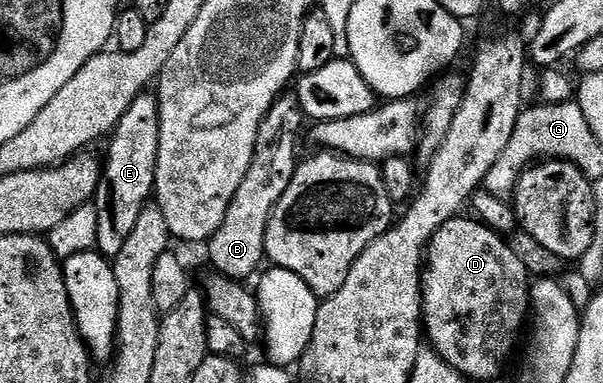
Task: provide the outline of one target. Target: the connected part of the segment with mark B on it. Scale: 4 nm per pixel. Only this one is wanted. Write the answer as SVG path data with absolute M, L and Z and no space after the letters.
M281 95L270 107L266 119L262 119L250 171L246 171L246 179L242 179L226 211L222 227L218 227L216 234L206 243L208 257L212 260L211 268L222 276L247 282L248 276L252 272L255 274L261 268L260 264L265 264L264 240L268 217L278 199L286 195L286 187L290 187L290 179L294 179L296 174L296 152L300 149L300 132L304 124L304 108L300 105L300 98L295 95Z

